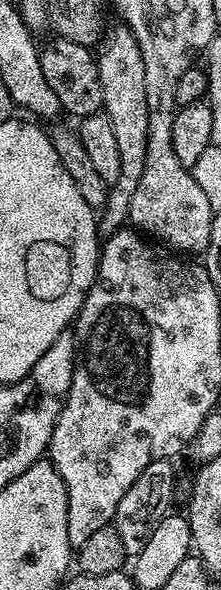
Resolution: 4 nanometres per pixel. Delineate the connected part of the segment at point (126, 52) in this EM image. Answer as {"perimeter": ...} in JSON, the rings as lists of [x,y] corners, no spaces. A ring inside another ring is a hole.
{"perimeter":[[[125,24],[107,25],[96,47],[98,71],[100,72],[100,88],[104,92],[102,110],[112,120],[112,132],[116,135],[116,145],[120,152],[120,176],[109,187],[106,205],[100,212],[100,230],[109,236],[127,225],[132,204],[132,192],[140,184],[140,172],[144,172],[144,156],[148,148],[148,99],[144,93],[144,56],[138,47],[136,36]]]}

